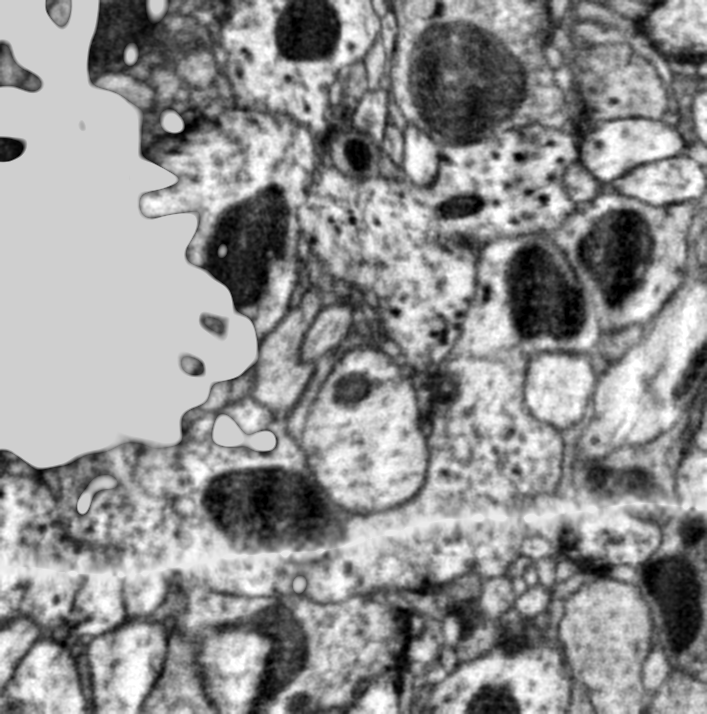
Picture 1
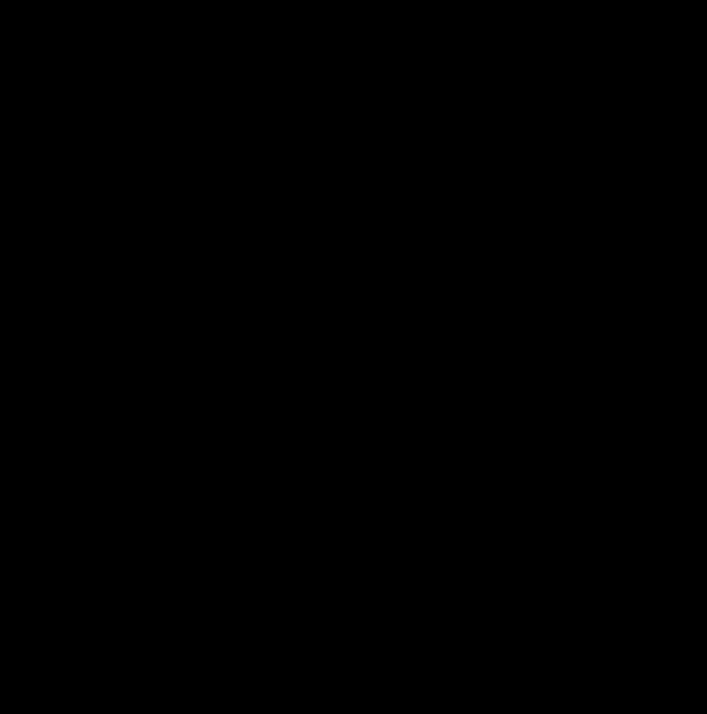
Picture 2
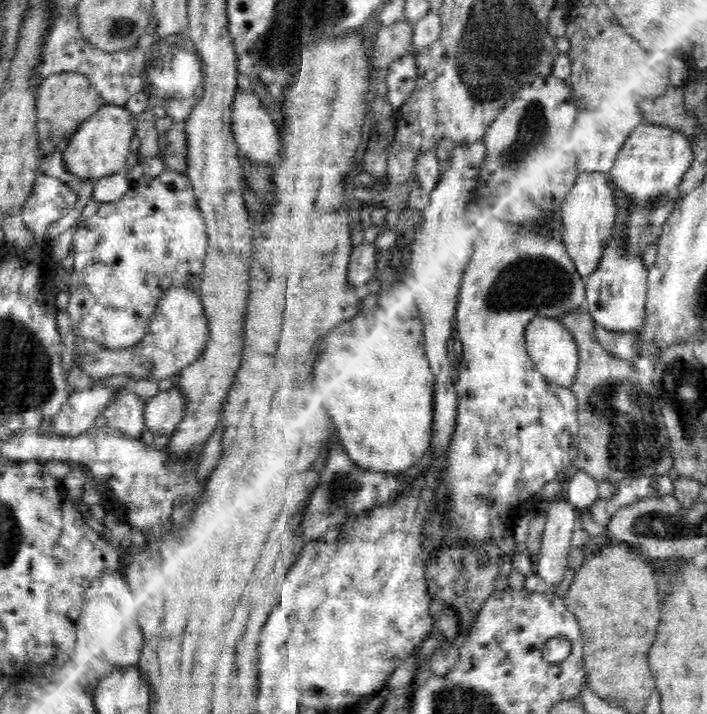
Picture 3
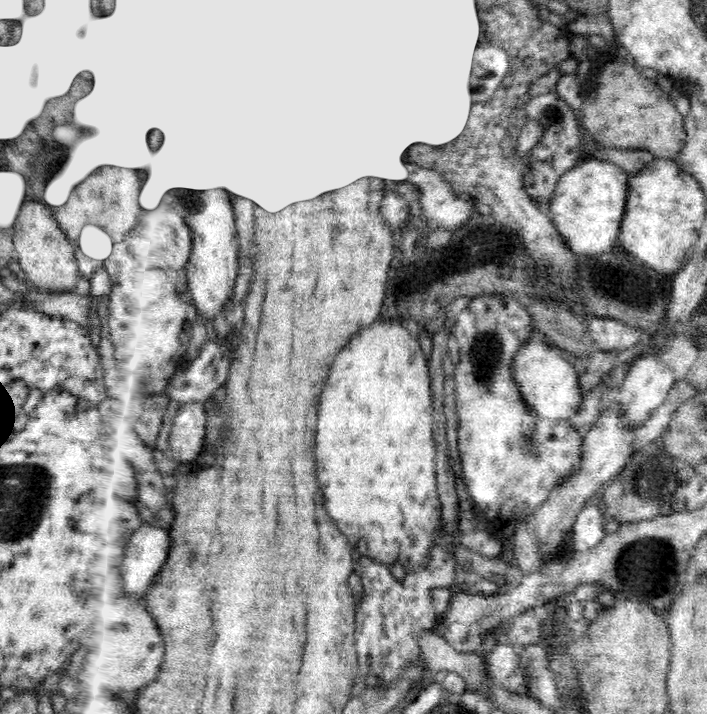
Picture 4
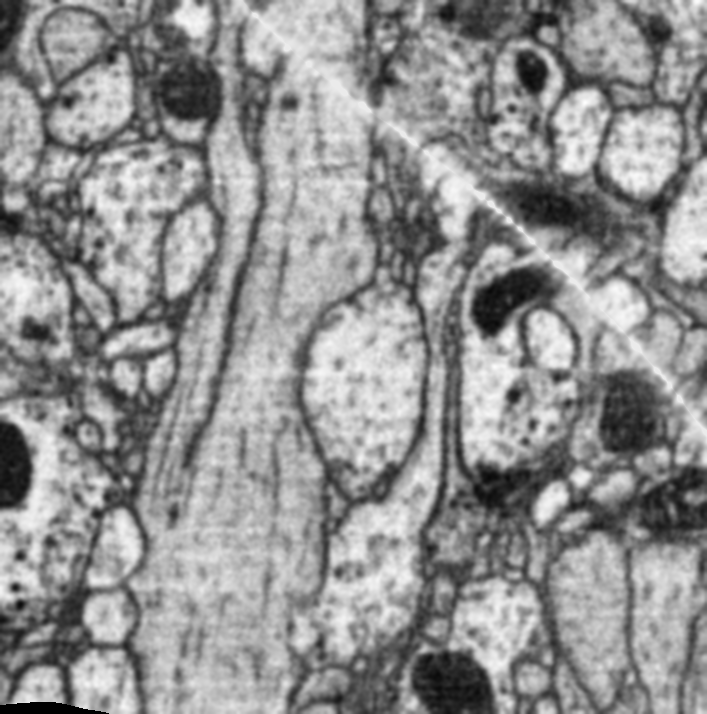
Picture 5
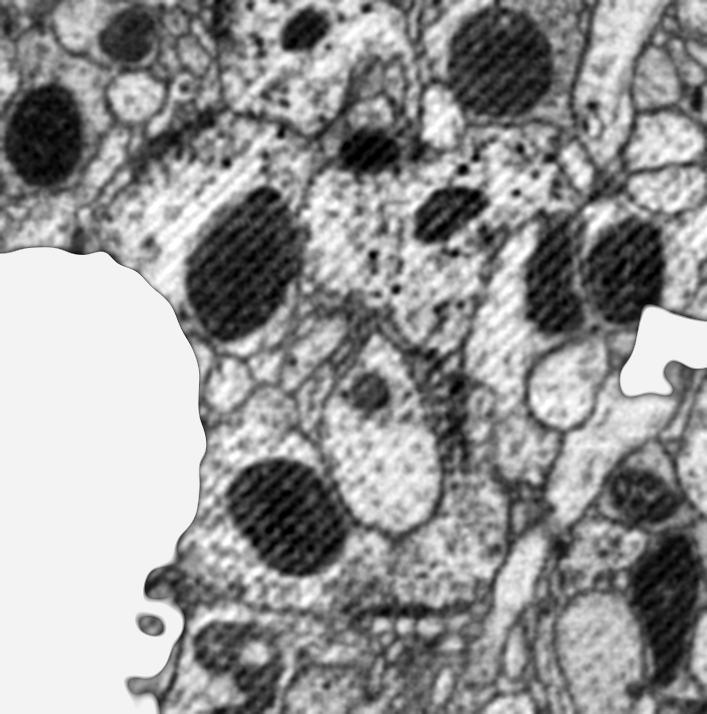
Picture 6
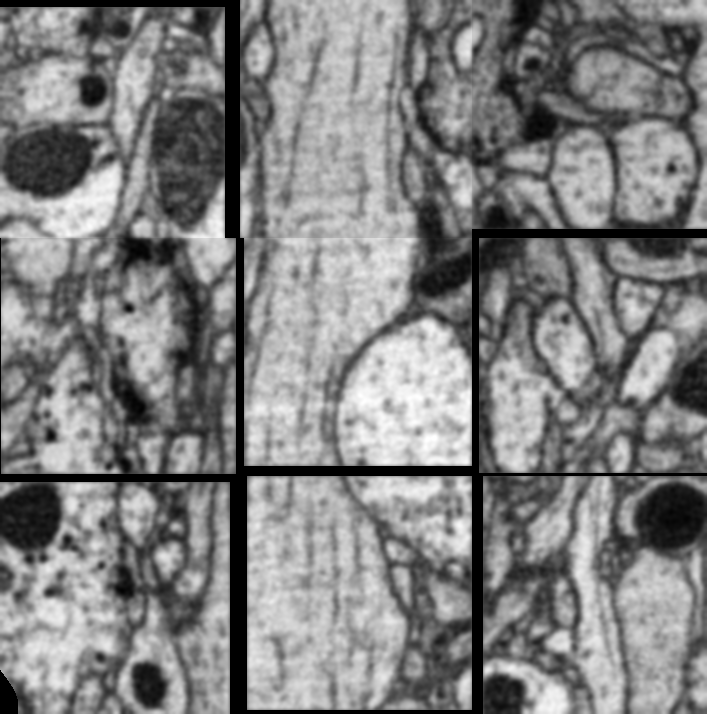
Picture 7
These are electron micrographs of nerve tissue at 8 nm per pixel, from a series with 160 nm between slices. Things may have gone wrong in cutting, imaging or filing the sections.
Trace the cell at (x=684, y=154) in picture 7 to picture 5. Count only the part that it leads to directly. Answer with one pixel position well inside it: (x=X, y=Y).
(x=642, y=155)

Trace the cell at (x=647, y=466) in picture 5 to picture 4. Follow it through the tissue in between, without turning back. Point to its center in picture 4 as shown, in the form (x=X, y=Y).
(x=691, y=495)

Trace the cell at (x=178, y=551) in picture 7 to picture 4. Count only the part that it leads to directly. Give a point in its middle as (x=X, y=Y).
(x=148, y=550)

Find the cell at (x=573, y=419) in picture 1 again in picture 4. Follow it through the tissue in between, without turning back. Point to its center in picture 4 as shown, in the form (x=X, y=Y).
(x=551, y=387)

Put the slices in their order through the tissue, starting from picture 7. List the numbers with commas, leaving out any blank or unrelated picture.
7, 4, 5, 3, 1, 6

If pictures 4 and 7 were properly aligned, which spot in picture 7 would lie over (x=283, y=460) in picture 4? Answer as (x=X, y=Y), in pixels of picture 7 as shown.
(x=304, y=446)

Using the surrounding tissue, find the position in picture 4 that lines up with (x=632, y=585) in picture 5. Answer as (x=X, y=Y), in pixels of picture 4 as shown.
(x=666, y=660)

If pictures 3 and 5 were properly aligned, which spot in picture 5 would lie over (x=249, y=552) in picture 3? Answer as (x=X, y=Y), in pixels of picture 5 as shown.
(x=252, y=522)

